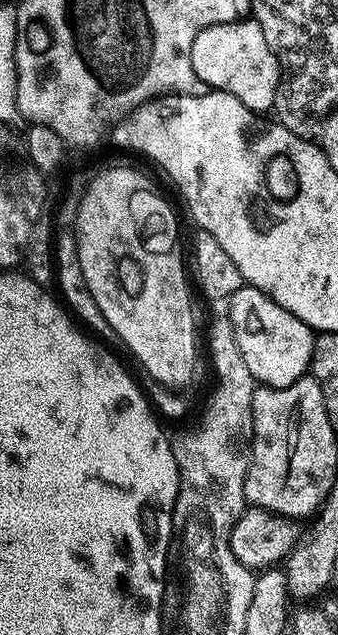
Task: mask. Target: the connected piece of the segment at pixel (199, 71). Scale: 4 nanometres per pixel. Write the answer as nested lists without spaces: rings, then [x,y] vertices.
[[[252,17],[238,20],[236,23],[217,23],[200,33],[196,33],[196,41],[192,41],[192,69],[196,69],[196,77],[204,81],[207,88],[224,93],[232,93],[249,111],[266,113],[273,108],[276,89],[282,78],[278,68],[278,58],[272,53],[268,41],[264,41],[264,29]]]

